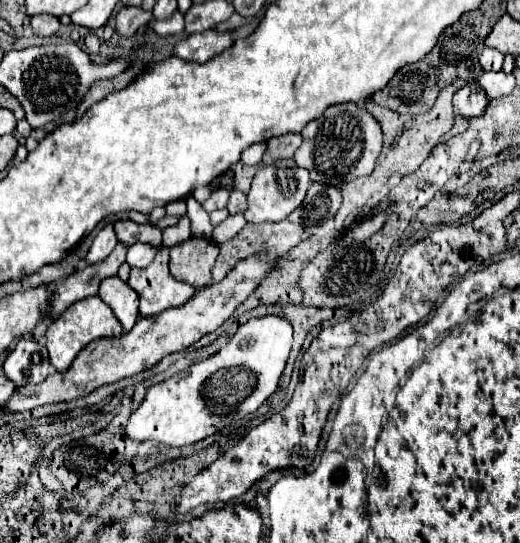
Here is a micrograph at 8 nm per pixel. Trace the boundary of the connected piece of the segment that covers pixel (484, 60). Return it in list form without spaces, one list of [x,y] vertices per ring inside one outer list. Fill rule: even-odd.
[[[484,47],[482,53],[478,55],[478,63],[484,71],[498,71],[502,67],[502,53],[490,47]]]

